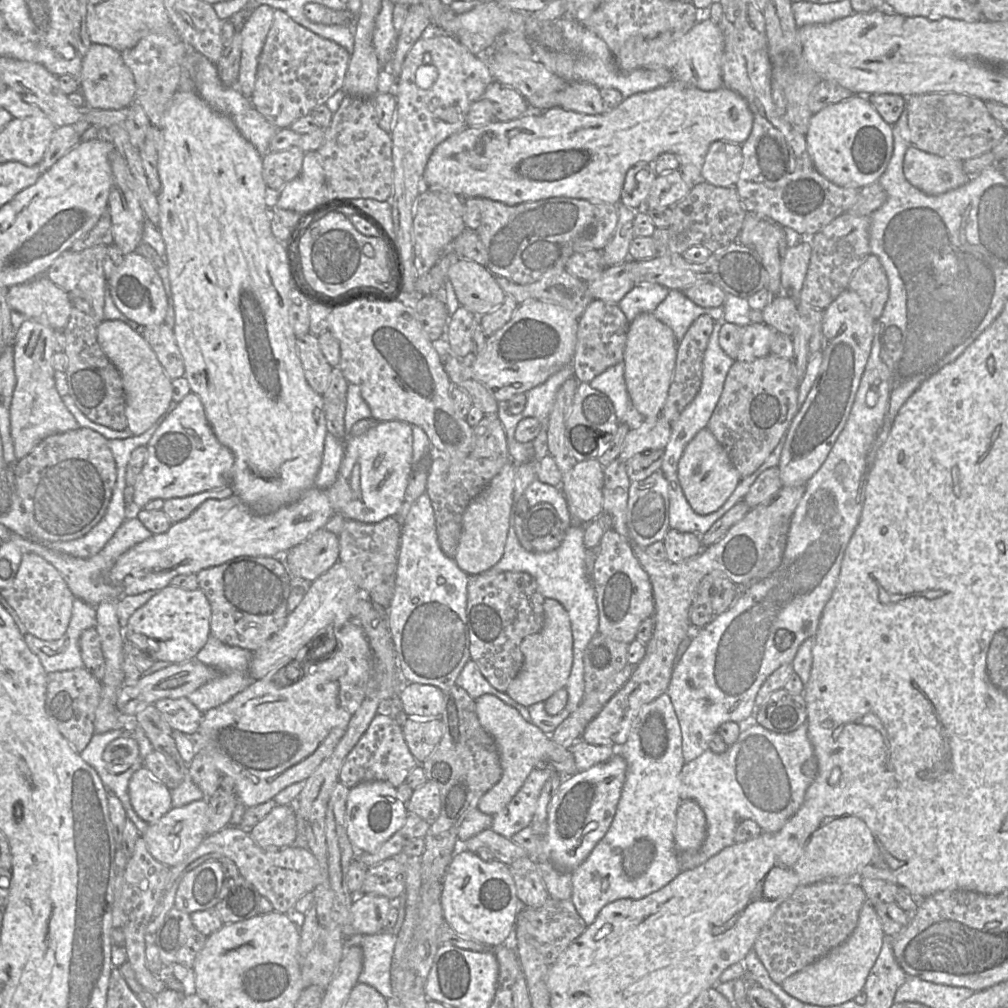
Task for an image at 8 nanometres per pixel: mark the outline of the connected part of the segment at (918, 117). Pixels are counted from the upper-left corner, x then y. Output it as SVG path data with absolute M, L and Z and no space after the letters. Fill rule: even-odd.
M953 92L906 97L906 111L912 146L941 157L966 160L991 151L1006 130L989 113L980 98Z

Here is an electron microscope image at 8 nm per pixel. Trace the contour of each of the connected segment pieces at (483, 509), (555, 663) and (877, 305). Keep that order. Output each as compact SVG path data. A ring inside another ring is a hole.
M508 461L489 484L467 506L454 561L469 576L486 572L503 556L513 505L516 465Z
M545 598L543 608L543 627L522 641L520 648L524 661L506 691L513 700L525 707L545 702L555 692L565 688L573 664L573 635L568 612L560 602L551 598Z
M869 254L856 269L848 289L859 295L873 319L880 318L889 297L889 282L876 255Z

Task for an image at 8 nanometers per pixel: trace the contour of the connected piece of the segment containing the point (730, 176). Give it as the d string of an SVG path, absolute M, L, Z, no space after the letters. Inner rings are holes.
M715 140L707 150L701 169L701 181L720 187L735 187L742 163L741 144Z

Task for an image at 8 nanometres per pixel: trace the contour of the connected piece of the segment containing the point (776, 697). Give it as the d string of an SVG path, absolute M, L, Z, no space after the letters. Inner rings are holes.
M779 689L755 709L753 722L775 733L789 733L807 721L807 708L802 694Z

